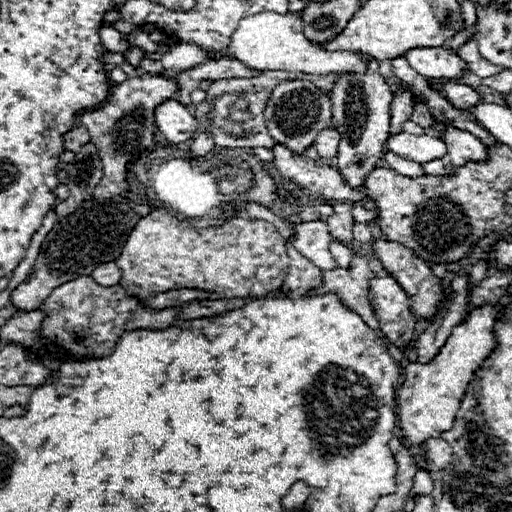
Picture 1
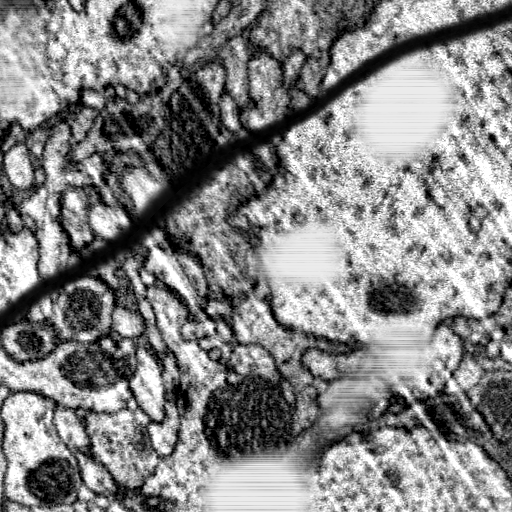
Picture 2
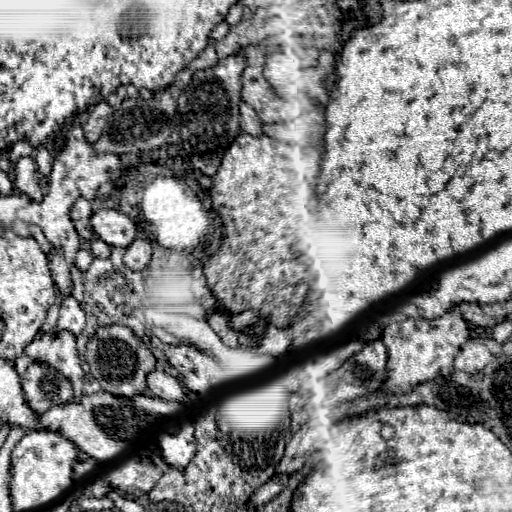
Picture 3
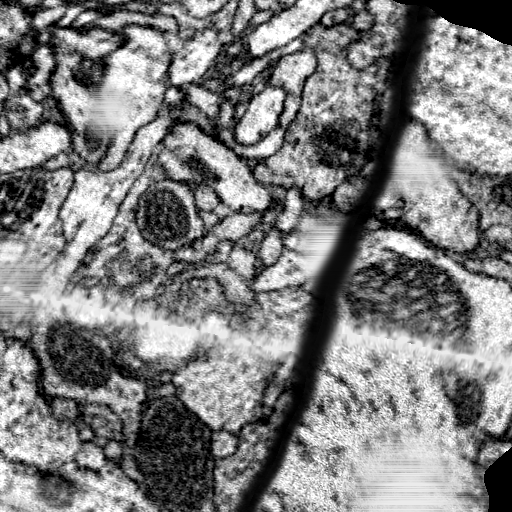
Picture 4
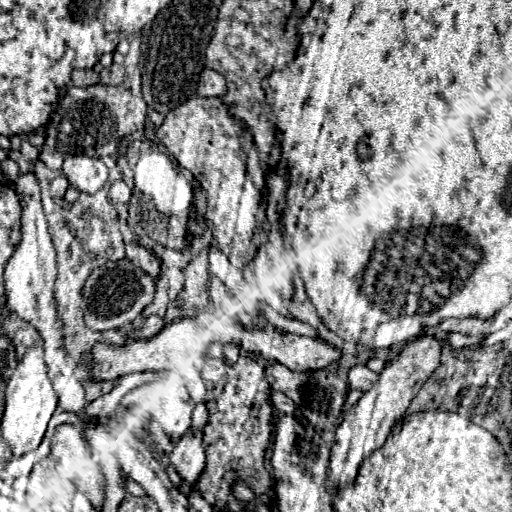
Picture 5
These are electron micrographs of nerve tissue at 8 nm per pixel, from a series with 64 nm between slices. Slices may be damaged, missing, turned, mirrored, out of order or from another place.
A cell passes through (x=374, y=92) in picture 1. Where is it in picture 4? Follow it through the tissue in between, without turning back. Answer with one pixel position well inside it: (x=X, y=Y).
(x=190, y=156)

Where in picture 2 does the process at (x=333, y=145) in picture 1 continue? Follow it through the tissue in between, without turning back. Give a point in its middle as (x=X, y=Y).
(x=128, y=324)

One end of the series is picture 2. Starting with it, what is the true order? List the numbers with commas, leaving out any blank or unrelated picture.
2, 3, 1, 4, 5

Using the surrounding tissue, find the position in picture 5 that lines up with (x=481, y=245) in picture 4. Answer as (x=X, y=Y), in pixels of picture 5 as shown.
(x=454, y=341)

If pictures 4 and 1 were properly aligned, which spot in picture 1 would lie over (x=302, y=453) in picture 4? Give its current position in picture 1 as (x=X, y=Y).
(x=145, y=398)

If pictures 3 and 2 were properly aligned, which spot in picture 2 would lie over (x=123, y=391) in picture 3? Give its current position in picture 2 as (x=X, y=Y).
(x=93, y=336)

